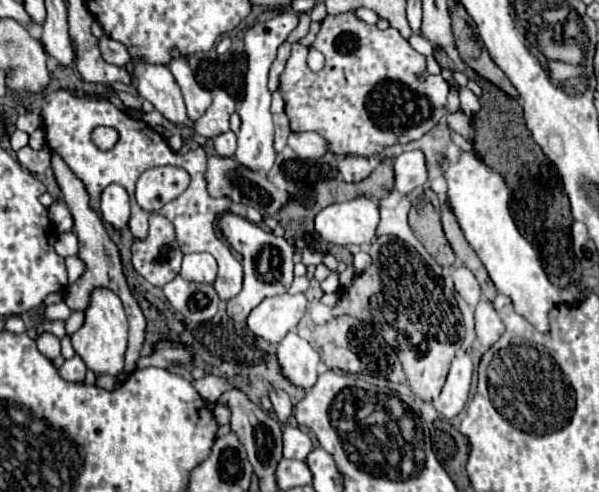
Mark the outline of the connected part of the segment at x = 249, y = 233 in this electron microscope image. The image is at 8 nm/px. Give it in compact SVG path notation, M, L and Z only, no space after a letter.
M223 215L219 219L219 231L223 237L231 243L231 247L241 253L241 265L243 265L243 289L237 297L227 301L227 315L233 321L245 321L253 307L257 307L265 297L287 293L293 281L293 247L273 233L263 231L259 225L237 217L237 215Z

